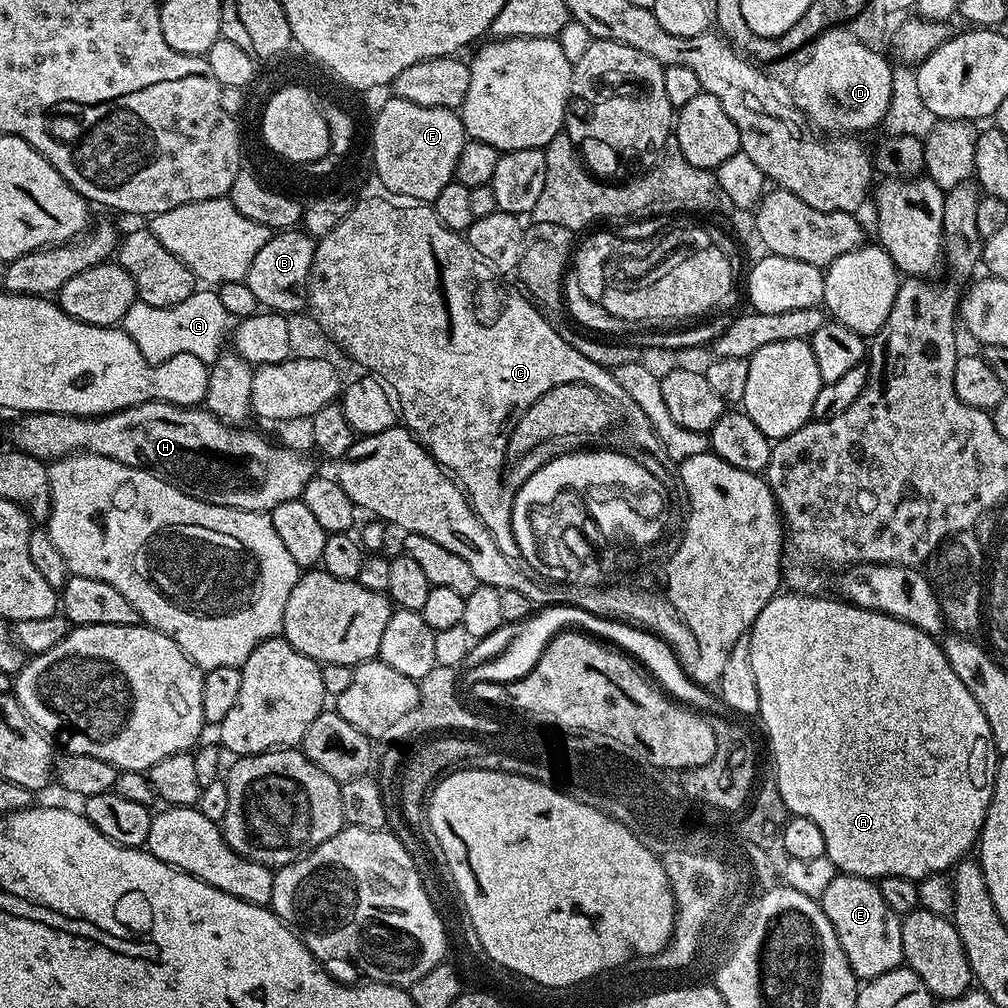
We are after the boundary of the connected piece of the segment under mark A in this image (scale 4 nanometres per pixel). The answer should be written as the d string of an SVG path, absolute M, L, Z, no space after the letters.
M791 590L785 591L783 594L777 594L773 596L770 602L766 602L766 606L762 606L762 614L758 614L758 618L752 624L747 635L748 645L750 646L750 666L754 670L754 682L758 682L758 702L760 703L758 720L764 723L764 728L768 731L768 744L772 747L771 763L774 765L776 772L816 772L816 782L822 782L822 838L826 838L824 855L830 858L830 862L834 862L834 866L841 873L849 876L866 876L869 878L901 876L917 882L923 880L926 876L933 876L935 872L947 873L949 869L959 864L961 860L971 853L968 852L971 848L973 851L977 847L980 831L984 825L984 819L994 794L998 753L990 734L990 722L986 722L986 714L982 714L982 706L978 706L977 700L974 699L974 694L970 694L970 690L966 690L966 685L962 682L962 678L958 678L958 674L954 674L954 666L950 666L941 641L933 633L918 630L914 626L910 626L910 622L902 622L898 618L888 616L884 612L866 610L858 607L856 604L847 603L840 598L827 600L826 597L827 595L824 594L797 594Z

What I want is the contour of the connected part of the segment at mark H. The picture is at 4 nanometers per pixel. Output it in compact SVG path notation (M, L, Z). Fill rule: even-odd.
M151 400L132 408L123 408L120 412L112 412L108 416L67 416L61 412L34 412L21 415L17 420L20 421L12 428L12 440L16 443L13 445L17 452L25 452L45 462L60 460L64 456L71 456L73 452L102 454L126 466L147 468L149 472L156 473L194 498L247 512L271 513L272 508L282 502L299 500L302 490L306 490L306 482L310 482L314 475L310 457L303 456L292 448L279 448L278 445L263 440L258 433L251 432L251 427L222 422L203 406L183 408L161 400Z

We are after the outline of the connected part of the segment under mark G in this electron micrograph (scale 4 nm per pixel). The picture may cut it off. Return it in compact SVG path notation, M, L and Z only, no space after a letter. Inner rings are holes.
M198 290L190 294L186 302L178 302L173 308L134 303L126 310L122 327L151 364L166 362L174 358L174 354L194 354L194 358L202 358L202 362L210 366L222 351L220 343L224 340L224 331L229 331L228 323L230 317L222 310L219 291Z

